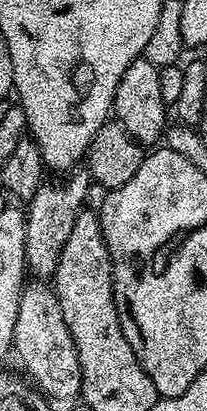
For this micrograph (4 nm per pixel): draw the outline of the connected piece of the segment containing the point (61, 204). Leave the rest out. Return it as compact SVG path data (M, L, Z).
M76 168L67 175L65 182L45 181L26 203L26 240L24 241L24 260L26 270L33 279L48 280L58 268L70 234L74 232L75 220L85 209L90 187L90 175L87 169Z

